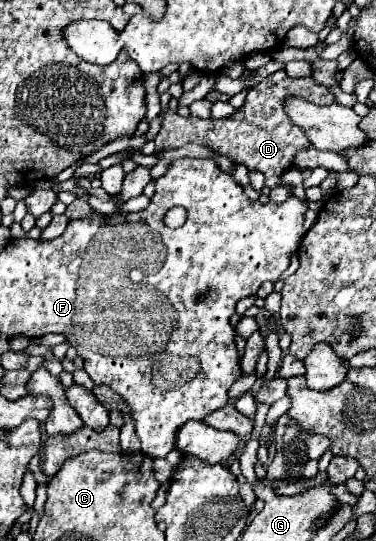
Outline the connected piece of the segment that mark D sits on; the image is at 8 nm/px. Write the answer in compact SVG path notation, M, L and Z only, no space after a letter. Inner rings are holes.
M278 70L264 78L260 84L256 84L248 96L242 108L238 108L228 118L196 118L196 116L180 116L178 112L166 110L160 114L162 128L156 136L156 150L162 146L168 148L180 148L188 142L196 142L202 146L208 146L216 150L222 156L228 156L234 164L244 164L248 170L258 170L266 178L280 178L292 164L294 156L306 148L310 148L310 140L306 138L304 130L298 130L298 126L290 124L290 118L286 118L284 102L288 96L304 98L306 102L314 104L334 104L336 96L328 86L318 84L314 78L290 78L284 70ZM294 90L294 92L288 92Z

